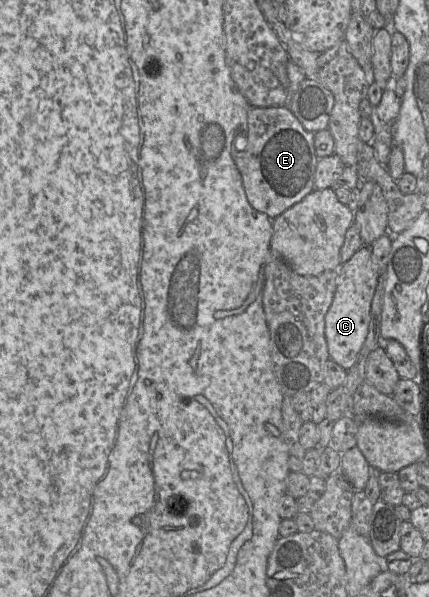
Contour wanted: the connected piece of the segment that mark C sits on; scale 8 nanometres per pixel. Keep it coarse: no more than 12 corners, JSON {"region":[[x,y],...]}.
{"region":[[370,246],[337,270],[325,315],[329,358],[345,370],[367,337],[378,267]]}

